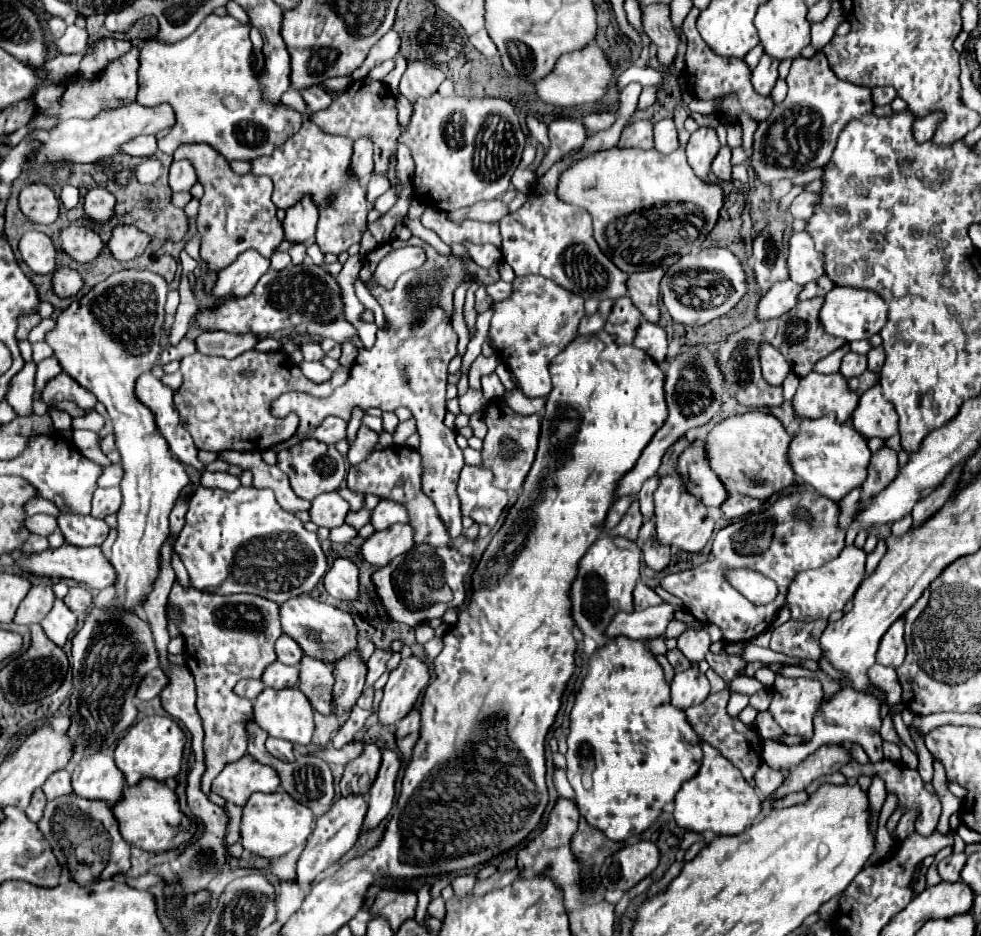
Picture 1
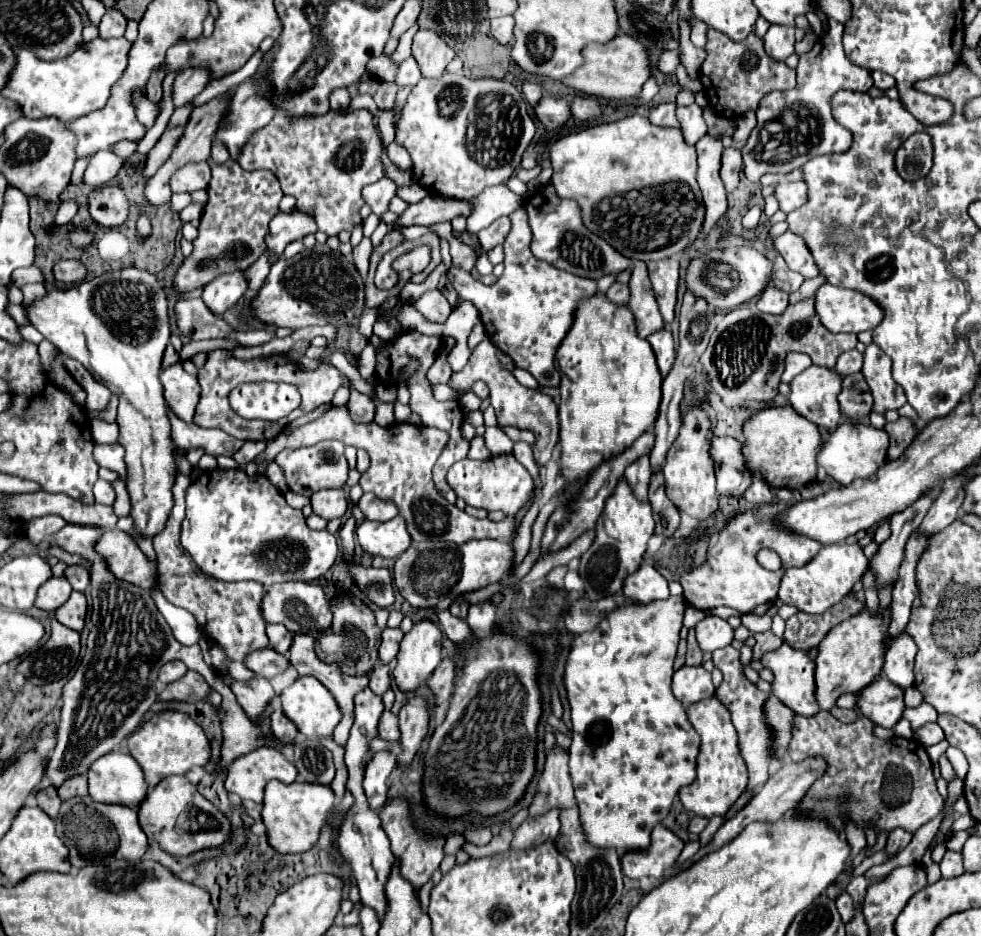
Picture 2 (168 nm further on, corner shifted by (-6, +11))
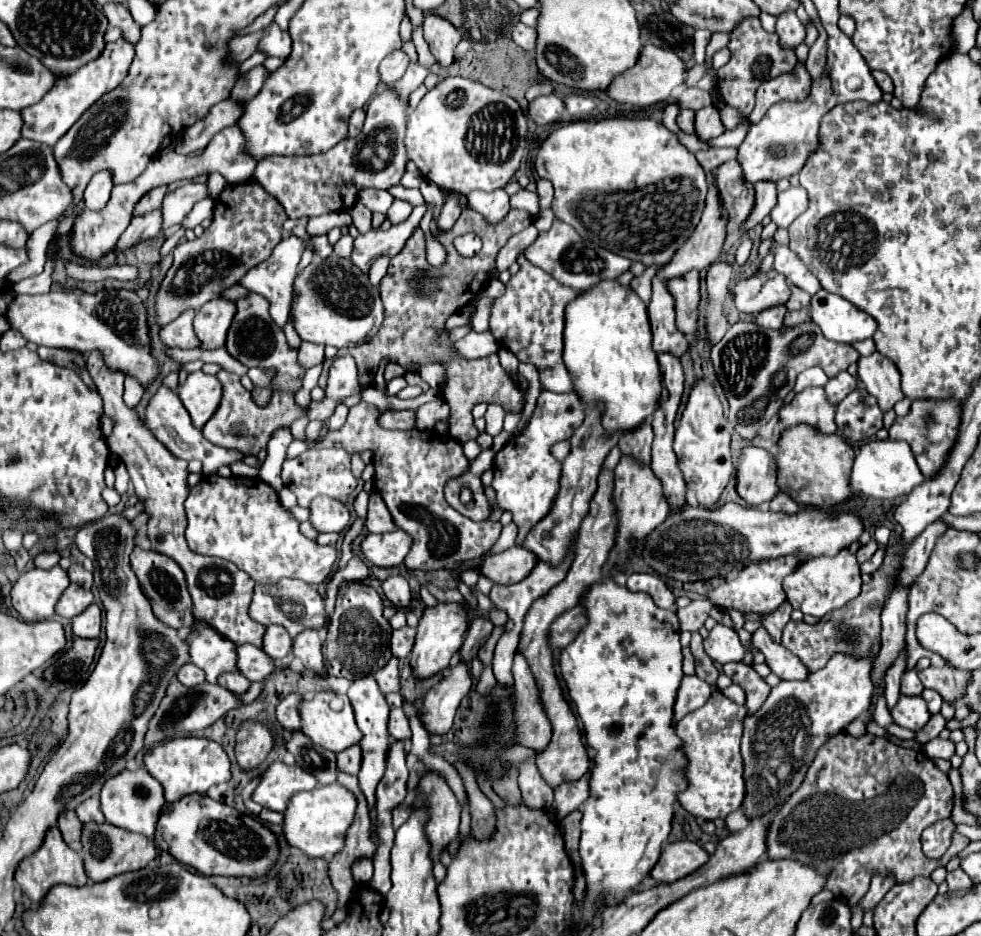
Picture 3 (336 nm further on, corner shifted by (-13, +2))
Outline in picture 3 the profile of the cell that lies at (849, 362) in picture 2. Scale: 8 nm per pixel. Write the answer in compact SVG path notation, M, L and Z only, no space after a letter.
M844 371L842 375L836 375L834 379L830 379L824 387L826 397L830 399L832 405L840 403L846 395L850 395L856 389L856 377L852 377L848 371Z

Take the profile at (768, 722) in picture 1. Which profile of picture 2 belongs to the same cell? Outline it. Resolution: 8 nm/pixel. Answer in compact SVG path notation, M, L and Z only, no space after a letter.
M819 712L811 718L795 716L791 724L791 742L787 754L793 762L805 760L805 756L823 756L829 762L827 774L811 786L803 798L803 810L825 814L833 826L843 826L843 810L837 802L839 794L851 794L851 816L863 828L865 824L877 830L905 828L915 832L919 826L935 818L945 800L935 786L931 760L925 746L917 740L889 738L879 740L873 736L873 726L865 718L857 718L851 724L835 720L829 712Z

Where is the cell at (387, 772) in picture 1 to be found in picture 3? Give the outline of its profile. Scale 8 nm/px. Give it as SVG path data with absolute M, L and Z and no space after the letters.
M456 661L454 665L450 665L450 673L442 677L424 697L424 711L420 719L428 733L436 733L442 737L448 733L454 721L454 713L470 689L470 667L468 663Z

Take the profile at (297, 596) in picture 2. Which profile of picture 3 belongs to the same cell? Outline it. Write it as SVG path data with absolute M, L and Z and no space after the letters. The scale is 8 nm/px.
M280 579L276 585L260 585L258 583L254 587L254 597L252 597L248 615L262 625L284 627L290 633L290 637L298 635L298 631L304 631L306 627L322 629L328 625L328 617L324 611L324 599L320 597L320 593L308 583L298 583L292 579Z

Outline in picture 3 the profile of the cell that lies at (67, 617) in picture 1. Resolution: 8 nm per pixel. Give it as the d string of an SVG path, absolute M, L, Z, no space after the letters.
M92 605L90 609L72 619L72 631L78 637L98 637L100 627L102 627L102 609L98 605Z

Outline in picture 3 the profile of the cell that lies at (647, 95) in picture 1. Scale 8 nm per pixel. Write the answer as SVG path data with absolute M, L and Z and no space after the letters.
M696 31L694 35L694 59L696 63L704 63L706 59L706 45L710 43L710 37L712 37L712 31Z

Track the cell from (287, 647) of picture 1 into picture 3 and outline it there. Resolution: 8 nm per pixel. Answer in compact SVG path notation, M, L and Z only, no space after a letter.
M270 625L266 627L264 639L262 639L262 651L272 657L272 659L282 659L290 653L292 647L292 637L288 635L286 629L278 627L278 625Z

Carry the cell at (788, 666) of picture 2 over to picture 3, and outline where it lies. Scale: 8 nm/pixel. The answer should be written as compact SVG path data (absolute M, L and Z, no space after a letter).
M764 627L756 629L756 633L752 635L752 645L766 657L766 665L780 679L806 679L808 671L806 671L806 667L802 667L802 661L796 655L792 655L786 647L776 643Z

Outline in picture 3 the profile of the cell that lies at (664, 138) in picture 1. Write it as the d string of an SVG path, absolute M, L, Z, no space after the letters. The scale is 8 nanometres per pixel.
M714 105L704 107L696 113L696 133L702 141L708 141L712 137L718 137L726 131L726 127L720 121L720 113Z

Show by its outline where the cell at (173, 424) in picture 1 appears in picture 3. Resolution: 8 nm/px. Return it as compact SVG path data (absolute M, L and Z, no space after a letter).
M196 371L190 373L186 383L178 387L178 395L188 409L194 427L202 429L220 405L222 383L212 375Z

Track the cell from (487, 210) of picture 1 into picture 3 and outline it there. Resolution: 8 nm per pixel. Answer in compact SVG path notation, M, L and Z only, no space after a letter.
M418 205L414 207L414 211L410 213L410 217L404 223L392 225L390 231L368 231L366 235L360 235L354 239L354 249L350 255L350 261L364 273L370 271L372 263L382 257L394 257L398 251L402 251L404 243L408 241L408 237L412 235L414 227L418 227L420 219L424 217L426 207Z

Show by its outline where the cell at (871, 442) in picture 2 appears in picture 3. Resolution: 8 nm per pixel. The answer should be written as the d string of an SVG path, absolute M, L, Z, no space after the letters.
M876 439L858 449L852 475L850 475L852 491L866 497L874 497L874 499L902 499L920 483L924 483L924 475L920 473L916 459L910 451L910 445L906 441L892 441L892 439L878 441Z

